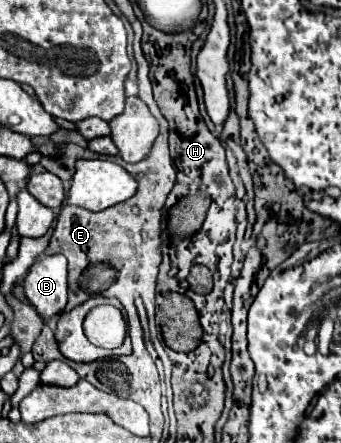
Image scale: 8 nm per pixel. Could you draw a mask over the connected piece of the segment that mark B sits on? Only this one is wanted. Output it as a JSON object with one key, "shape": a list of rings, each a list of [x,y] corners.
{"shape":[[[63,255],[35,259],[23,279],[23,289],[43,321],[63,313],[67,305],[67,259]]]}

